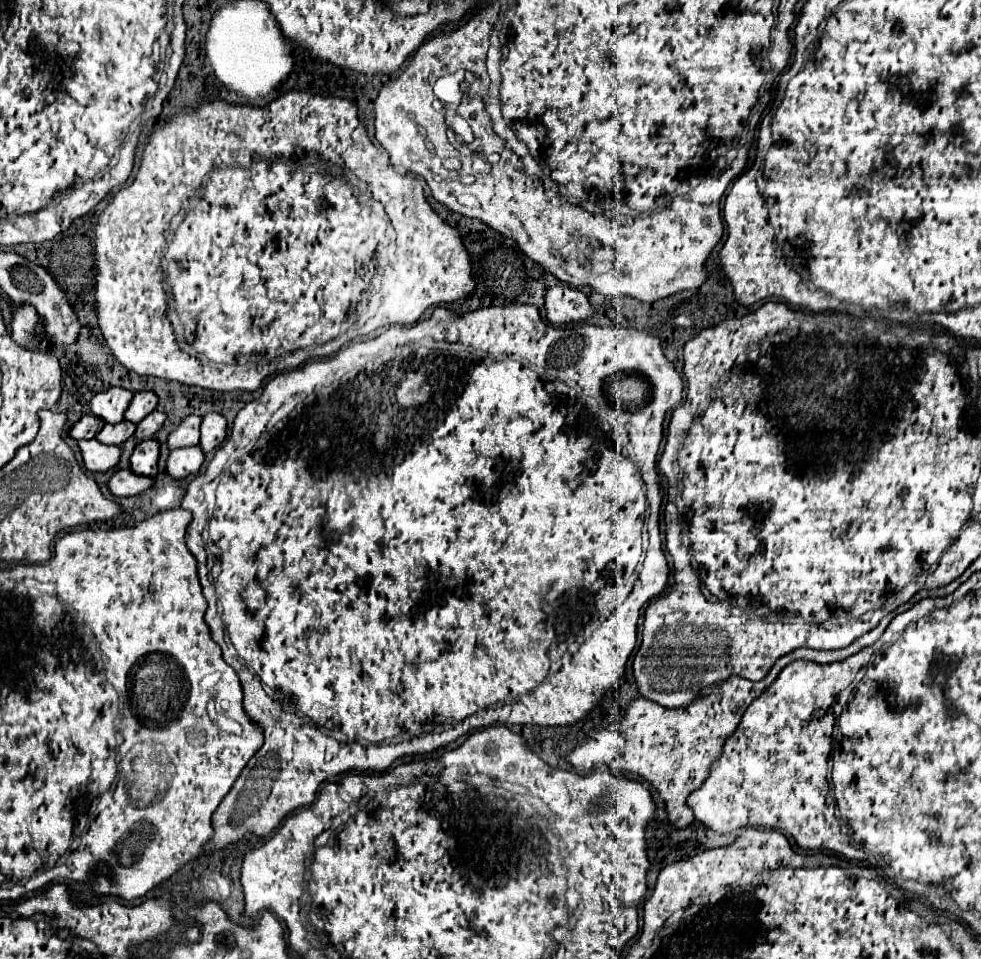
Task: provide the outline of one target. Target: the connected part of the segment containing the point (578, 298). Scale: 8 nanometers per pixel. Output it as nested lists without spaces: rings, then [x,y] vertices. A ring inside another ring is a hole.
[[[569,286],[549,288],[545,294],[545,308],[547,308],[547,318],[553,324],[581,322],[597,314],[595,306],[589,302],[589,296],[579,288],[569,288]]]

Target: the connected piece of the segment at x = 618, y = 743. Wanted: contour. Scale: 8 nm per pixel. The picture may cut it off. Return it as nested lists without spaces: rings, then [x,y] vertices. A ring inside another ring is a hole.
[[[911,598],[907,604],[889,612],[871,632],[867,632],[865,636],[861,636],[847,648],[839,648],[839,650],[797,648],[791,654],[781,656],[763,680],[751,682],[751,680],[735,676],[735,680],[727,680],[727,684],[719,684],[719,688],[711,688],[707,696],[695,700],[695,704],[689,704],[685,708],[665,708],[645,698],[633,700],[633,704],[629,706],[629,710],[621,720],[615,720],[607,727],[597,730],[578,744],[577,748],[569,754],[569,762],[573,764],[574,772],[580,776],[589,774],[595,768],[595,764],[601,762],[604,762],[615,776],[625,772],[633,772],[632,774],[641,776],[651,786],[655,786],[661,798],[665,800],[669,824],[681,824],[681,828],[685,828],[695,820],[691,808],[687,806],[689,794],[707,780],[711,766],[721,758],[723,744],[731,736],[731,732],[735,732],[735,726],[739,724],[739,718],[743,716],[749,702],[759,698],[763,690],[773,684],[775,676],[779,676],[779,672],[789,662],[803,658],[803,660],[815,660],[819,664],[825,664],[825,662],[837,662],[851,654],[857,654],[859,650],[879,640],[879,636],[885,632],[893,616],[897,616],[899,612],[905,612],[915,602],[917,598]]]

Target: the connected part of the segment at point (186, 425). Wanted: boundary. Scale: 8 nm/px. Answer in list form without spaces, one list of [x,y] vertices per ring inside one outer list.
[[[187,416],[169,436],[167,444],[169,448],[183,448],[183,446],[197,446],[199,444],[199,426],[201,426],[201,416]]]

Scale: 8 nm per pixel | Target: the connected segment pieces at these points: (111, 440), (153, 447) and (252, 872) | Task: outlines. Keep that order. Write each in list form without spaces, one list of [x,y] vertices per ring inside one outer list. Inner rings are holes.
[[[123,420],[119,424],[105,424],[105,428],[99,432],[97,440],[103,442],[103,444],[123,444],[127,438],[133,436],[135,432],[135,424],[129,422],[129,420]]]
[[[143,440],[137,444],[133,456],[131,456],[131,470],[143,476],[157,476],[159,468],[159,440]]]
[[[323,794],[309,806],[299,810],[297,814],[289,816],[279,830],[257,850],[251,850],[243,858],[241,866],[241,886],[245,892],[245,914],[257,916],[261,910],[269,910],[275,916],[283,918],[285,924],[289,922],[295,930],[305,930],[299,920],[301,896],[305,890],[305,870],[307,858],[313,852],[315,838],[331,826],[331,818],[335,814],[335,804],[325,800]]]

